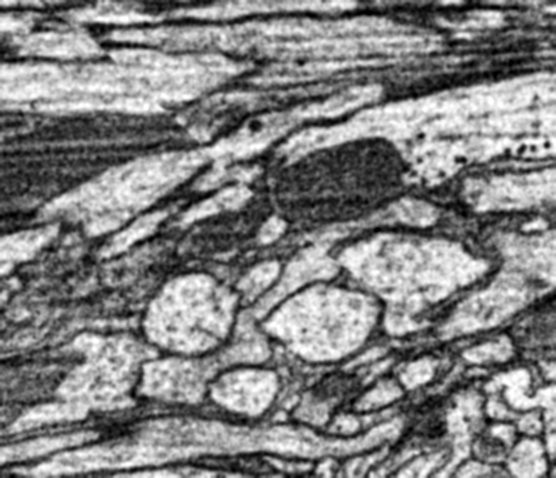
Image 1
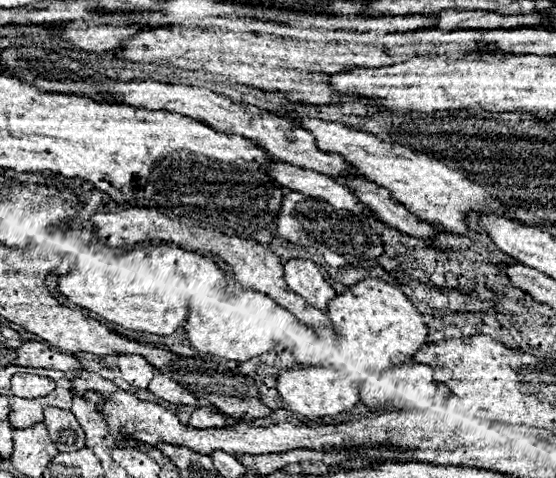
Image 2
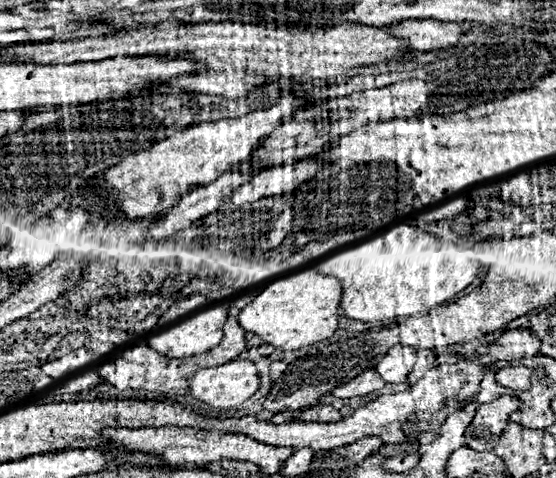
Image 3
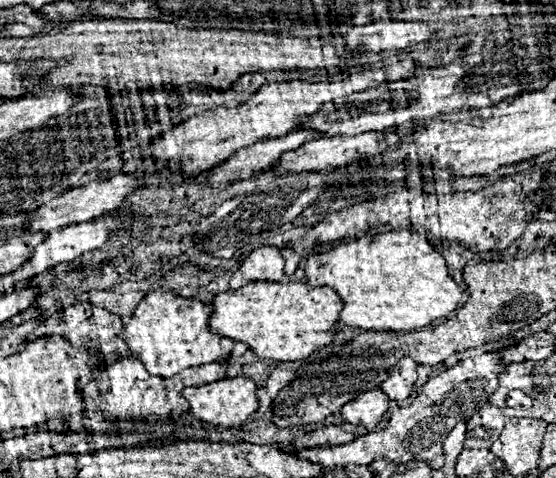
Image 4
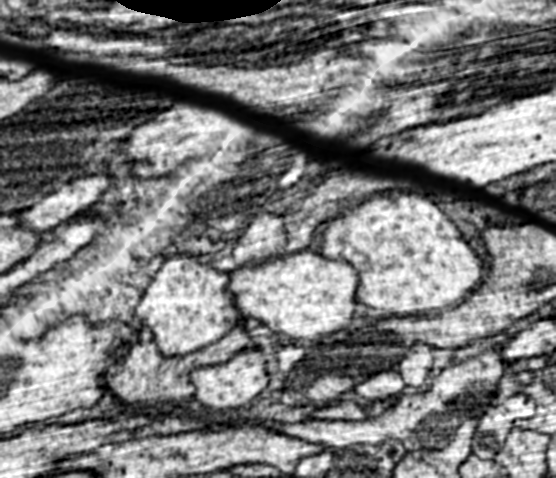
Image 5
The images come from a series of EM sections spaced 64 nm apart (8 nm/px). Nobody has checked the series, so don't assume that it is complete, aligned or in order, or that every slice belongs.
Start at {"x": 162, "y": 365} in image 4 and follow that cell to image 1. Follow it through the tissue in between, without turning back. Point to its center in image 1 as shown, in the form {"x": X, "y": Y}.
{"x": 193, "y": 314}

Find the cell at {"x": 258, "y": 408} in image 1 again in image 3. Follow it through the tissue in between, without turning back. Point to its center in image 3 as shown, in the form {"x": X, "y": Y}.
{"x": 232, "y": 383}

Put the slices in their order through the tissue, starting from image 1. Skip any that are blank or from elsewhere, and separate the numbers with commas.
1, 2, 3, 5, 4

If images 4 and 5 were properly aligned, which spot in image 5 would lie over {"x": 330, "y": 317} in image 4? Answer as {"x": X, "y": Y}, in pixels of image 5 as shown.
{"x": 341, "y": 295}

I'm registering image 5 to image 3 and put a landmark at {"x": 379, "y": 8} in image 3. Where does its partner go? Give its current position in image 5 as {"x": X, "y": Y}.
{"x": 365, "y": 24}

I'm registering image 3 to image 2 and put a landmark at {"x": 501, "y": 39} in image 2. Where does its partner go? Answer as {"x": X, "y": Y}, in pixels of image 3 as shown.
{"x": 51, "y": 44}

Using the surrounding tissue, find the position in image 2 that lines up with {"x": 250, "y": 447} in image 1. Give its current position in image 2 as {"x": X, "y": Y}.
{"x": 313, "y": 444}

